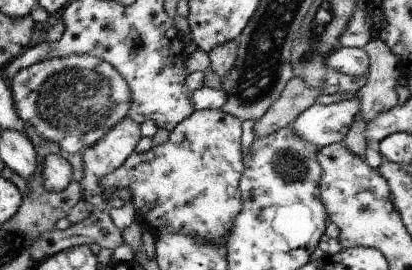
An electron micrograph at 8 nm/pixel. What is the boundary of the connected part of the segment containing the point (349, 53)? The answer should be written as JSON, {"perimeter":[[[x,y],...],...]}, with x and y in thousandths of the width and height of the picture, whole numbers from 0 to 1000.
{"perimeter":[[[818,174],[786,222],[789,244],[828,274],[871,281],[893,274],[896,222],[891,189],[867,174]]]}

